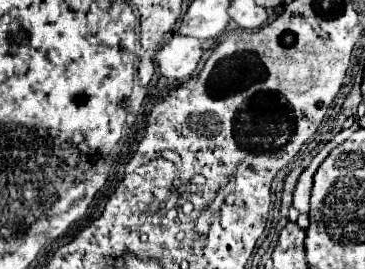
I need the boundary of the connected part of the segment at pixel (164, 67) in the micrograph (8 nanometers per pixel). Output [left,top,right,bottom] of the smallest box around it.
[155,35,201,81]

